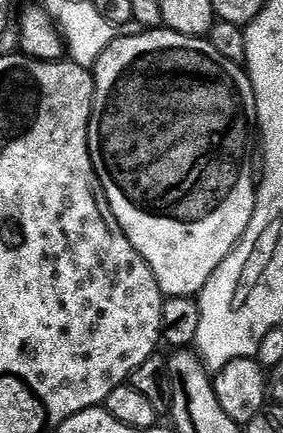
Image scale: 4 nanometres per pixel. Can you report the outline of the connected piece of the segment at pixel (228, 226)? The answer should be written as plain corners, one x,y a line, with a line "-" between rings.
163,26
140,30
137,33
137,36
117,35
112,45
101,54
94,65
96,89
88,127
90,158
114,218
122,226
124,236
130,238
134,250
138,250
138,254
142,254
142,258
150,266
160,291
168,298
196,298
214,274
214,270
218,270
220,263
229,256
242,238
242,234
250,226
250,218
256,209
258,184
254,176
252,180
252,164
248,161
248,151
251,150
252,144
254,148
256,95
247,71
239,64
226,62
226,58
222,58
222,54
218,54
218,50
214,50
214,46
210,46
207,39
171,32
169,28

